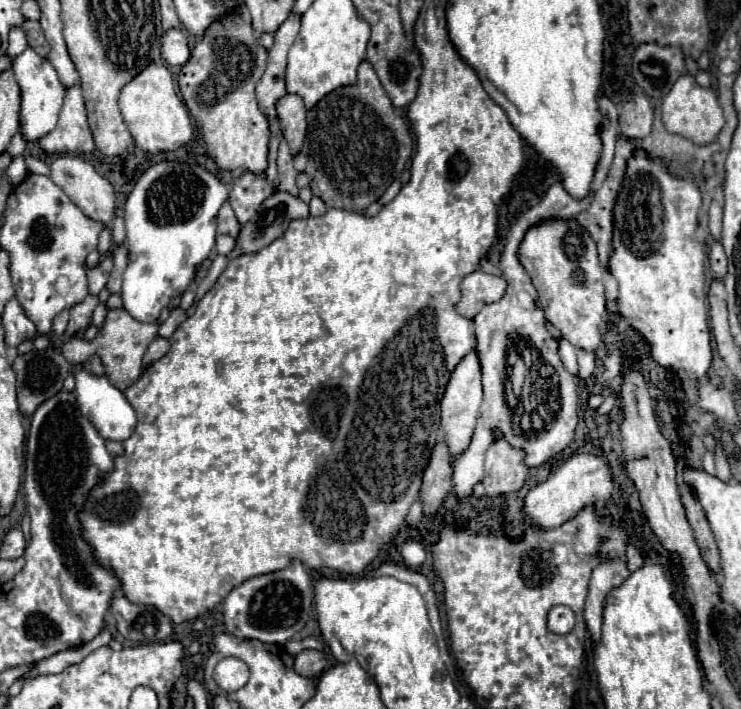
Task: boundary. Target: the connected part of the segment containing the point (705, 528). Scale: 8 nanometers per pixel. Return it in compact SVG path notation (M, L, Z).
M680 483L680 495L682 495L682 503L684 503L684 509L686 509L688 523L694 531L694 539L700 547L702 559L706 561L710 571L720 573L720 551L718 551L718 545L714 541L714 535L710 531L710 525L706 521L706 515L702 511L698 499L692 495L692 491L686 483Z

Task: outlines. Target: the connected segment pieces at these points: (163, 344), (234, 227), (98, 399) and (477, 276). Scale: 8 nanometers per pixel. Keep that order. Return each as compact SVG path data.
M156 337L156 339L150 343L148 351L144 353L144 367L148 367L150 363L158 361L162 355L168 353L168 349L170 349L170 341L168 341L166 337Z
M228 201L220 207L216 221L218 221L218 233L226 233L226 235L232 235L232 237L236 237L240 233L240 223L234 217L234 211L232 211Z
M74 375L76 377L76 399L82 415L96 427L96 431L104 439L114 439L114 441L124 441L132 435L136 427L136 415L132 405L126 401L124 393L118 391L106 377L92 377L88 375Z
M474 271L466 275L460 283L460 301L458 313L466 319L474 319L476 313L492 301L498 301L506 291L506 281L496 275L488 275L484 271Z

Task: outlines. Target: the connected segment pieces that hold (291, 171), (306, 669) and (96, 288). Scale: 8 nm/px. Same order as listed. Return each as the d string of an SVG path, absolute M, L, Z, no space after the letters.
M282 139L280 141L280 149L278 149L278 177L280 177L280 185L278 191L288 191L292 195L298 195L298 187L296 187L296 175L298 171L294 169L292 163L292 153L288 143Z
M302 649L298 655L296 655L296 661L294 661L294 669L306 677L314 677L314 675L320 675L324 669L326 669L326 659L324 659L324 653L316 651L316 649Z
M102 257L102 261L94 267L86 267L86 275L88 275L88 289L92 295L98 295L104 287L106 281L110 277L112 271L112 259L110 257Z

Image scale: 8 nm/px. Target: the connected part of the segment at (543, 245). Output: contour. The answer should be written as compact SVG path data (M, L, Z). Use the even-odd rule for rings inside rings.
M574 217L562 221L540 221L526 231L518 247L518 259L532 277L546 317L562 333L562 337L574 347L588 351L598 349L602 341L600 331L608 319L608 311L602 265L598 261L596 243L590 233Z

